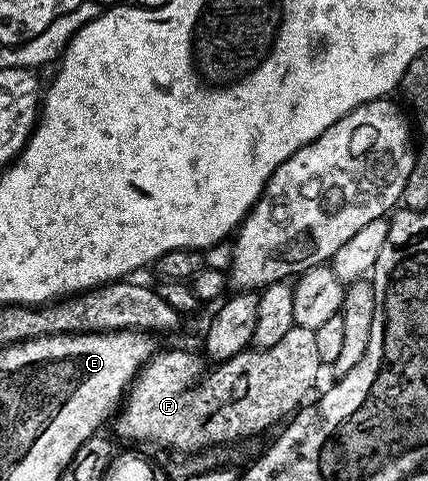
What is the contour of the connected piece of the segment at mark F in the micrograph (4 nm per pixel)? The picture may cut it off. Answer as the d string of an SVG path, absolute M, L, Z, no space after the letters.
M298 326L291 327L284 337L271 347L251 347L233 357L216 362L212 366L215 368L200 383L199 374L202 373L203 367L193 352L167 351L161 355L152 358L143 368L137 381L131 384L129 398L118 412L114 423L116 422L116 429L125 438L135 443L154 442L163 447L176 447L180 453L219 449L222 443L235 443L238 439L257 435L279 421L281 423L294 414L306 400L305 395L312 389L319 371L323 369L318 356L315 331Z

